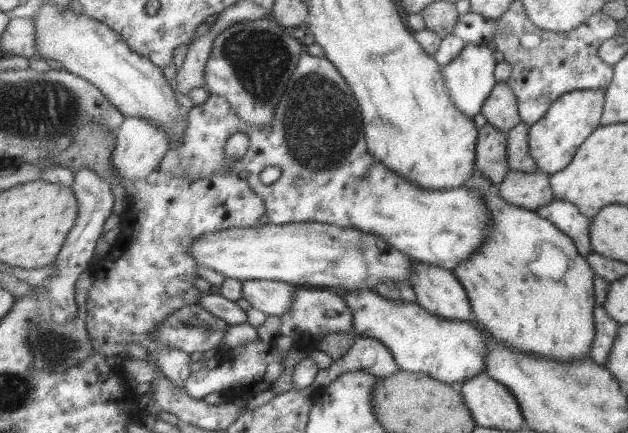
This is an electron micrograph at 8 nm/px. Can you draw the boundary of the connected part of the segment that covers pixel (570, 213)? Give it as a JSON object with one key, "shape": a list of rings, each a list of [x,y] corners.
{"shape":[[[553,200],[544,206],[539,206],[535,213],[552,222],[557,229],[560,229],[560,232],[569,236],[578,254],[585,257],[593,252],[588,234],[590,218],[584,216],[576,205],[570,202]]]}

